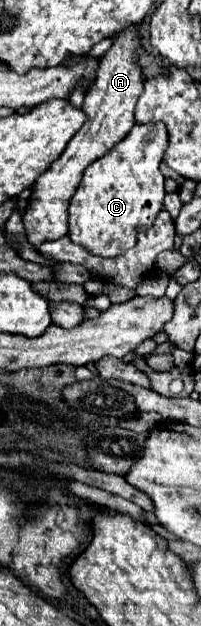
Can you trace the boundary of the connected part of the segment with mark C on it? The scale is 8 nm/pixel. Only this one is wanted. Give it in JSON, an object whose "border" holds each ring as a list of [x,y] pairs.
{"border":[[[147,123],[147,125],[135,125],[127,137],[117,143],[105,157],[93,161],[71,197],[69,205],[69,239],[77,245],[81,245],[91,255],[99,257],[117,257],[123,255],[127,249],[131,249],[137,243],[137,233],[141,227],[151,227],[157,219],[159,211],[163,209],[163,173],[159,171],[161,157],[167,149],[167,131],[163,123]]]}

